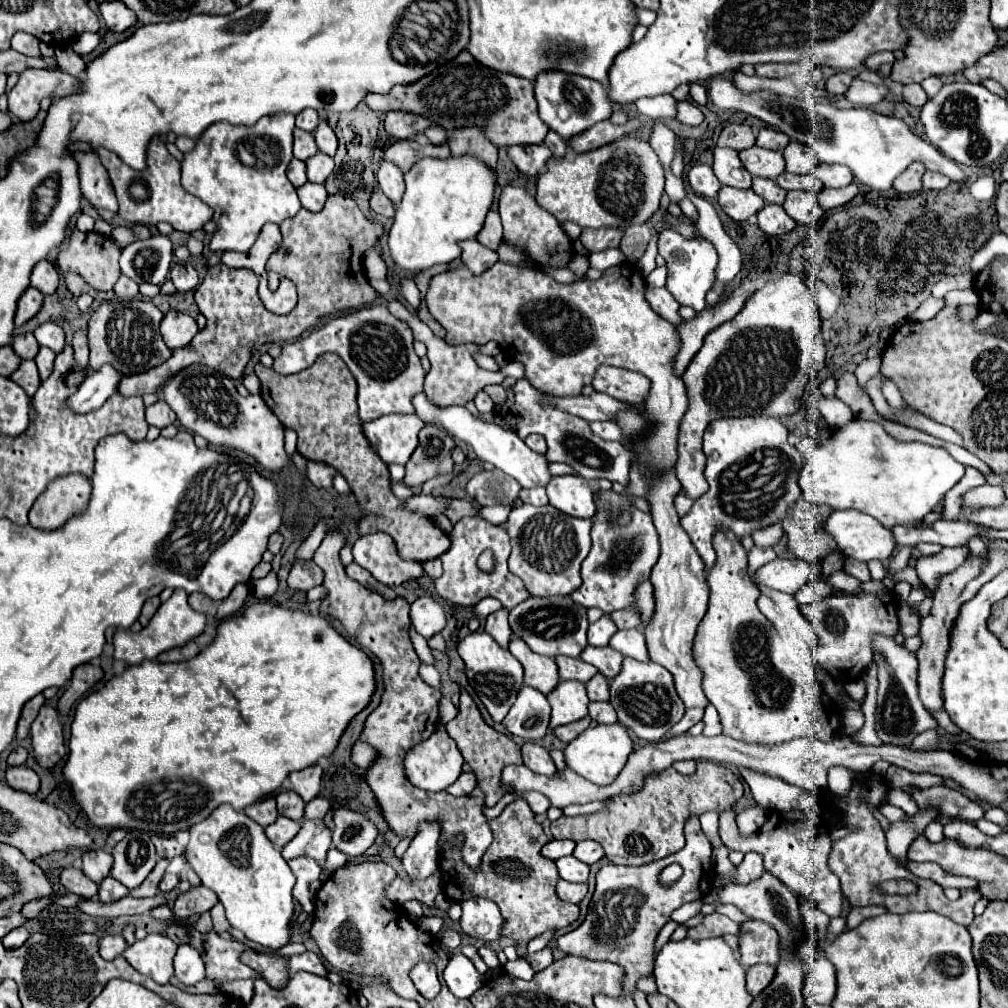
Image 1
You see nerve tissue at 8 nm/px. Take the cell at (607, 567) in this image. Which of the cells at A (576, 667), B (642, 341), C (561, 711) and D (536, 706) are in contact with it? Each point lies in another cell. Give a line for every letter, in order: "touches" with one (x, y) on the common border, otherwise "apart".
A: apart
B: touches (617, 525)
C: apart
D: apart

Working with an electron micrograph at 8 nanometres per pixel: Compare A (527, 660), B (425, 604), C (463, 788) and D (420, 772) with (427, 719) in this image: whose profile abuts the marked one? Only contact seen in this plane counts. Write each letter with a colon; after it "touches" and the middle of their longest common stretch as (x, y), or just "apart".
A: apart
B: touches (407, 614)
C: touches (456, 796)
D: touches (406, 773)

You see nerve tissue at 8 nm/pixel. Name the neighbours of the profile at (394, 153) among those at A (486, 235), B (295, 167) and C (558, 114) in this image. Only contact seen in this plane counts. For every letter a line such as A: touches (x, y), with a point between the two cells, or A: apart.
A: apart
B: apart
C: apart

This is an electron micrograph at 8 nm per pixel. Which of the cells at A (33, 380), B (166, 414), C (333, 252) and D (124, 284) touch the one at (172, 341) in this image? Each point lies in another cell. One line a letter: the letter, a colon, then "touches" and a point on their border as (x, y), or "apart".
A: apart
B: apart
C: touches (188, 343)
D: apart

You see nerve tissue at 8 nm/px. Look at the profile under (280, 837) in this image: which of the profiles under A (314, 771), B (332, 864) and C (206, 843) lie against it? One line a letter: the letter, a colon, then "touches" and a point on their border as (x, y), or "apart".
A: apart
B: apart
C: touches (270, 840)

